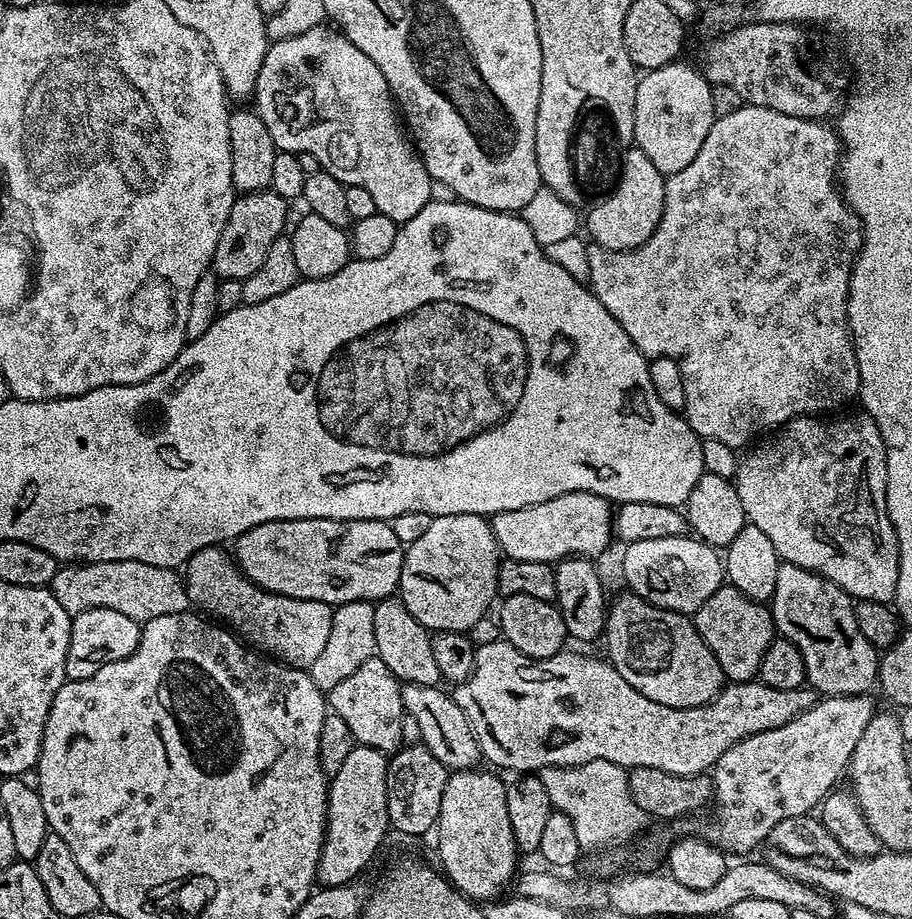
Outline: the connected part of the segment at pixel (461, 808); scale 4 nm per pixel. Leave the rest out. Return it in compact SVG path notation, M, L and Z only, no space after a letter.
M480 771L449 775L446 790L442 790L442 810L436 819L434 837L436 852L440 855L439 867L446 879L469 900L492 902L517 875L518 849L514 830L510 830L510 814L506 810L508 789L505 781L500 781L495 771Z

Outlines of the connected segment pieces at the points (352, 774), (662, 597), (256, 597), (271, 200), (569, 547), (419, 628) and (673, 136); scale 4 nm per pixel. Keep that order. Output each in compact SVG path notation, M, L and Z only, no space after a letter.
M356 744L342 762L338 774L330 777L328 817L316 879L323 887L353 883L356 876L376 856L384 835L390 832L386 806L386 774L389 757L382 750Z
M691 535L678 538L649 538L647 542L634 542L623 549L624 552L624 580L629 584L633 593L639 594L646 602L671 612L694 614L725 583L724 566L717 549L704 544Z
M220 546L203 548L188 559L182 575L189 605L227 626L255 651L290 668L311 669L314 658L322 654L322 649L330 639L333 605L313 600L295 600L268 592L248 579L235 559L224 551Z
M271 190L237 195L230 210L230 218L226 218L226 226L222 226L222 238L218 238L211 271L215 272L220 280L244 281L250 278L250 274L254 274L254 270L262 266L271 244L285 235L284 223L288 220L288 208L289 201Z
M577 490L558 494L550 502L538 502L522 510L506 510L491 517L494 538L509 560L555 565L569 556L597 558L614 540L614 504L598 494Z
M393 594L387 596L384 600L375 601L376 609L374 610L374 642L376 643L376 655L382 662L386 662L386 666L390 666L390 674L394 674L401 685L417 684L418 686L437 686L441 683L442 677L438 670L438 662L434 662L434 646L429 629L422 626L422 622L418 622L418 618L414 618L414 614L410 614L410 610L406 610L406 606L401 602L399 595Z
M673 62L661 68L653 68L645 71L636 81L636 97L634 98L634 134L636 138L634 144L635 147L642 150L642 154L646 154L646 158L650 158L650 162L654 162L654 166L658 166L658 170L665 178L678 174L678 170L683 170L686 166L690 166L690 162L698 155L698 149L702 147L702 142L706 142L706 134L710 134L710 126L715 122L718 115L717 109L714 107L713 85L708 83L703 71L699 67L693 66L691 68L688 64L680 63Z

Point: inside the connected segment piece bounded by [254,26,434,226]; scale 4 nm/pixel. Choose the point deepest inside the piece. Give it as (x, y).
(318, 94)

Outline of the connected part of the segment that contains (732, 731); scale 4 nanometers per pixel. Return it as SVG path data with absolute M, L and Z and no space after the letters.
M497 638L494 642L486 642L477 647L472 673L455 685L454 695L458 706L462 706L462 714L466 714L466 722L470 722L472 733L480 747L481 757L485 761L489 760L493 764L489 764L493 769L505 768L506 771L512 772L511 774L536 774L542 768L573 768L582 766L586 762L605 760L614 762L619 768L625 770L649 768L650 770L666 770L666 774L698 776L715 768L718 758L722 758L722 754L726 754L730 746L742 742L742 738L750 738L750 734L762 734L762 730L774 730L774 726L786 726L786 722L798 718L798 714L813 708L818 699L816 689L811 686L794 690L774 690L774 686L766 686L759 682L728 682L715 698L702 706L690 706L689 708L662 706L638 694L638 690L634 690L634 686L630 686L630 682L626 682L626 678L622 678L622 674L618 674L616 667L607 659L595 660L592 656L583 656L580 652L568 651L561 650L545 660L532 660L514 646L510 646L510 642L503 638Z

